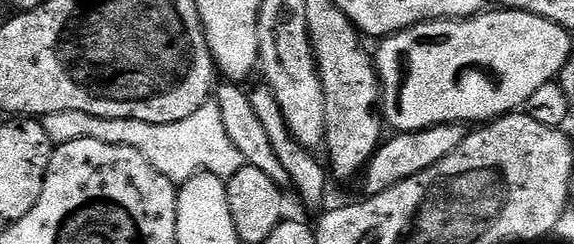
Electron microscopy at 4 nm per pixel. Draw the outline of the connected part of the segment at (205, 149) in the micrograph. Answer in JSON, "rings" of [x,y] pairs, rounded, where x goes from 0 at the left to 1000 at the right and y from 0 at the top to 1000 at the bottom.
{"rings":[[[373,414],[355,422],[345,463],[336,463],[319,496],[282,512],[239,488],[179,488],[134,455],[87,463],[75,475],[73,500],[80,561],[87,561],[94,594],[162,570],[185,578],[185,594],[220,594],[226,611],[240,611],[240,627],[247,627],[247,643],[254,643],[254,660],[261,660],[261,676],[268,676],[268,693],[275,693],[282,725],[308,758],[350,701],[364,701],[394,742],[408,725],[415,693],[429,680],[422,627],[415,627],[408,578],[401,578],[401,557],[394,549],[394,512],[387,512],[387,463],[380,463],[380,430]]]}

